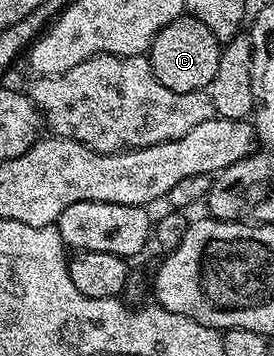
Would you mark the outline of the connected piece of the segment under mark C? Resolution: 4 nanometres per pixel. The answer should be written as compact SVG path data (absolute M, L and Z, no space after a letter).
M182 16L171 20L153 38L149 45L147 57L155 72L155 80L159 84L171 88L171 92L195 92L204 90L215 80L215 72L219 72L222 43L199 20Z

